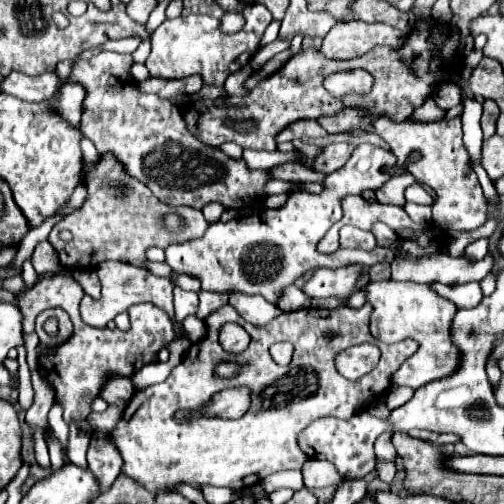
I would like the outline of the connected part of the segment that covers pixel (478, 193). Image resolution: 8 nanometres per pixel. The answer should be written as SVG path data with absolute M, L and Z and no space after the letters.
M345 109L337 117L321 117L319 123L331 135L345 133L349 129L363 129L381 135L389 143L393 155L397 157L397 165L399 167L407 165L407 171L419 183L429 185L437 193L437 199L433 203L435 223L447 225L449 231L461 231L461 229L477 229L487 221L485 195L475 171L469 165L469 155L463 147L461 117L453 117L449 120L443 118L427 123L405 119L401 123L395 123L389 117L371 117L365 111Z

